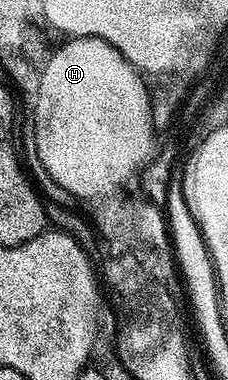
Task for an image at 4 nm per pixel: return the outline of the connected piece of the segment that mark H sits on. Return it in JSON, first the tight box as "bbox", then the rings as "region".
{"bbox":[34,37,154,196],"region":[[[69,37],[68,41],[59,46],[50,56],[50,60],[42,72],[40,87],[34,93],[34,100],[36,100],[34,135],[37,142],[35,152],[40,157],[43,173],[48,173],[65,190],[65,195],[68,196],[73,193],[89,195],[97,194],[97,191],[109,191],[111,186],[116,186],[117,182],[121,182],[126,176],[130,176],[134,169],[141,169],[145,162],[150,159],[149,141],[154,137],[154,125],[148,119],[148,102],[144,102],[144,89],[141,88],[140,82],[136,82],[136,74],[132,74],[132,70],[128,70],[128,66],[124,66],[124,62],[120,62],[120,58],[116,58],[116,52],[112,54],[112,51],[108,50],[108,42],[101,38]]]}

